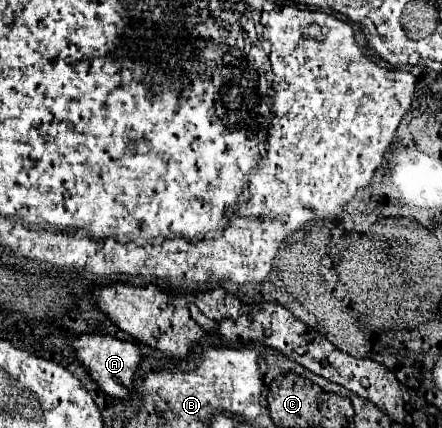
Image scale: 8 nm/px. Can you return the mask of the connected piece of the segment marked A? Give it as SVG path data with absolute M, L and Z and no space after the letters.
M83 334L77 340L71 340L71 346L77 350L79 360L85 364L85 368L91 372L93 380L99 384L99 388L111 396L117 398L131 398L133 396L133 380L135 370L143 362L143 352L133 342L123 342L107 334Z

